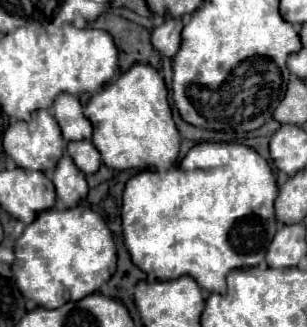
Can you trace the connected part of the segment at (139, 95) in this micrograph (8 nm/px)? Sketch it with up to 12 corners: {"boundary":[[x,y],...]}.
{"boundary":[[144,63],[84,115],[108,169],[176,165],[180,133],[162,75]]}

